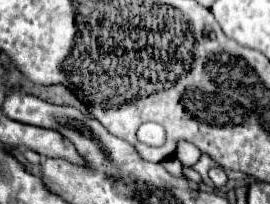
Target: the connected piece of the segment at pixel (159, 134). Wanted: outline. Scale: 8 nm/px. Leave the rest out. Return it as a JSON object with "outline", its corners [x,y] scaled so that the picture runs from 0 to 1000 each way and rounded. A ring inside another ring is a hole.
{"outline":[[[533,603],[507,642],[507,676],[541,706],[593,706],[596,716],[611,696],[611,642],[581,603]]]}

